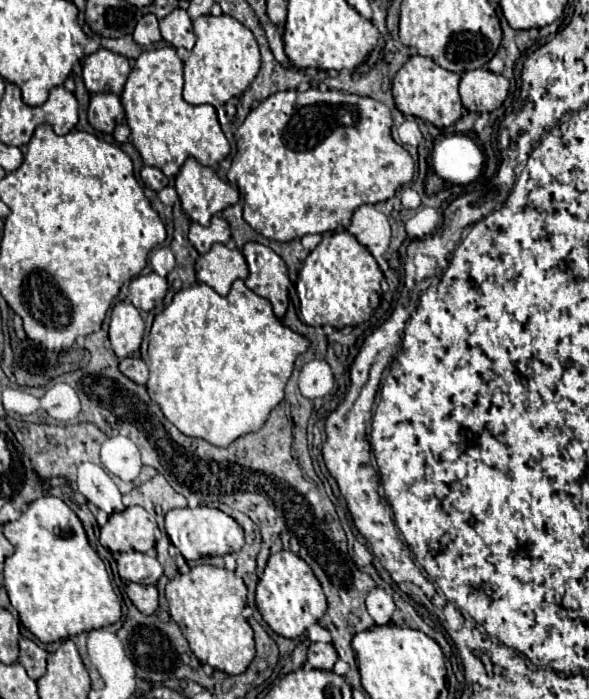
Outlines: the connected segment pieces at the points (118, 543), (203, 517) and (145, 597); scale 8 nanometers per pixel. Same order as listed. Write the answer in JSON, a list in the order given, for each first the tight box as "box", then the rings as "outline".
[{"box":[100,506,156,552],"outline":[[[140,506],[126,508],[108,518],[100,544],[112,552],[150,552],[154,548],[156,518]]]},{"box":[166,506,244,560],"outline":[[[208,506],[170,510],[166,514],[166,532],[172,544],[186,560],[198,560],[204,556],[224,556],[230,552],[238,552],[244,546],[244,530],[238,526],[238,522],[222,510]]]},{"box":[126,584,158,614],"outline":[[[128,584],[126,588],[128,598],[134,602],[134,606],[144,614],[154,614],[158,608],[158,590],[156,586],[144,586],[144,584]]]}]

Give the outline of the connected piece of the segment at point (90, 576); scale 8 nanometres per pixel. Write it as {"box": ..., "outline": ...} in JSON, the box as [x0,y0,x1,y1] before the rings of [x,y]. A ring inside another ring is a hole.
{"box":[4,496,120,644],"outline":[[[40,496],[30,502],[28,510],[18,520],[4,524],[4,536],[14,544],[16,552],[6,558],[4,586],[12,606],[18,610],[20,622],[44,644],[66,640],[80,632],[110,626],[120,620],[120,600],[114,594],[112,582],[100,556],[90,548],[80,518],[56,496]]]}

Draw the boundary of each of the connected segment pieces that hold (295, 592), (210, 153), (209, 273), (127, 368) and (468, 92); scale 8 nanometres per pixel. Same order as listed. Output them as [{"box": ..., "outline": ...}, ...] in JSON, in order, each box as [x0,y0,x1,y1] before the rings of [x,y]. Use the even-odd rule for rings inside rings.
[{"box":[256,550,326,638],"outline":[[[282,550],[268,558],[262,580],[256,586],[256,606],[266,624],[284,638],[298,638],[326,612],[326,596],[312,568],[294,552]]]},{"box":[120,46,230,176],"outline":[[[164,46],[146,50],[138,56],[120,94],[126,122],[132,130],[132,144],[146,166],[160,168],[166,176],[176,176],[184,160],[190,156],[204,166],[216,166],[230,152],[230,144],[220,128],[216,110],[210,104],[188,104],[182,98],[182,84],[182,60],[172,46]]]},{"box":[196,244,248,296],"outline":[[[214,244],[210,252],[200,254],[196,260],[196,276],[200,282],[214,288],[220,296],[226,296],[234,280],[248,278],[248,264],[238,248]]]},{"box":[120,358,148,384],"outline":[[[140,358],[120,360],[120,372],[124,376],[128,376],[130,380],[134,380],[136,384],[146,384],[146,380],[148,380],[148,368],[146,368],[144,360],[140,360]]]},{"box":[460,68,510,112],"outline":[[[486,68],[464,72],[460,80],[462,104],[468,112],[490,112],[502,106],[510,90],[510,82],[502,74]]]}]

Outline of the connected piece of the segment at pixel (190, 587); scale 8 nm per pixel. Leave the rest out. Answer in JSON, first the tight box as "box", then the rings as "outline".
{"box":[166,566,254,674],"outline":[[[194,566],[188,574],[178,574],[166,586],[169,614],[180,624],[196,658],[226,674],[242,674],[254,658],[254,632],[242,616],[246,597],[242,578],[218,566]]]}

